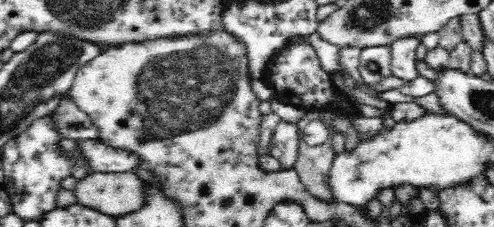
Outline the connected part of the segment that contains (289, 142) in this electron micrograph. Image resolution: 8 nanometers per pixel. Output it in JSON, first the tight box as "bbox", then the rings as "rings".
{"bbox":[269,121,302,169],"rings":[[[282,121],[282,124],[276,127],[276,134],[272,138],[272,148],[270,148],[269,156],[280,161],[282,169],[295,169],[301,141],[302,134],[300,134],[297,124]]]}

